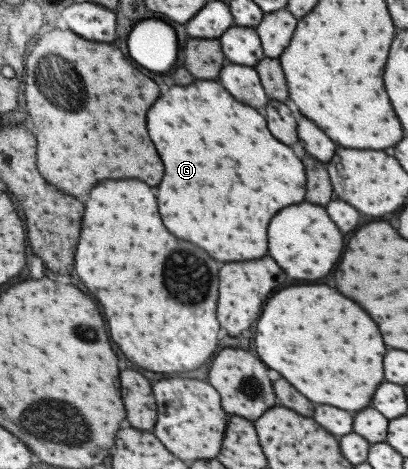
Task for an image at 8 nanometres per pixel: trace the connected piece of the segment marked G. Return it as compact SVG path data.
M194 82L194 84L188 84L188 86L172 86L172 88L168 88L148 108L148 112L146 112L146 130L148 130L148 136L150 136L152 144L156 146L156 152L160 156L162 164L164 164L164 176L162 176L162 182L158 184L158 192L156 192L158 212L162 216L162 224L168 228L170 234L174 234L176 238L192 242L194 246L198 246L204 252L208 252L210 258L214 258L214 260L220 260L220 262L242 262L242 260L262 258L266 254L266 226L268 226L270 218L280 208L304 200L304 170L302 170L302 162L292 154L292 150L288 146L280 144L278 140L274 140L268 134L266 122L264 122L264 118L258 112L254 112L252 108L232 100L224 92L224 88L220 84L216 84L216 82Z

